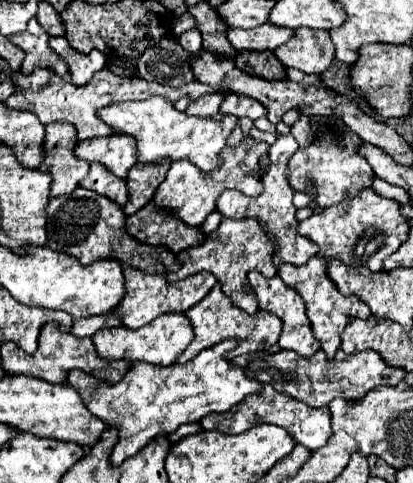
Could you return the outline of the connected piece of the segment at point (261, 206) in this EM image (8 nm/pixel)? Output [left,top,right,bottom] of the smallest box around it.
[218,136,318,266]

